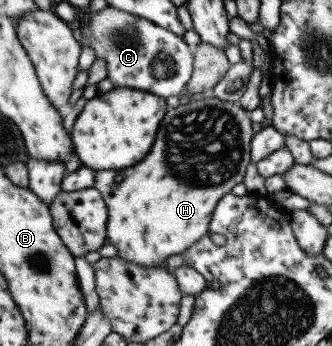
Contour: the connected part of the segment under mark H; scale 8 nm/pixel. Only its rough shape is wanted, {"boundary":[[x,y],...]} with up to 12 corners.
{"boundary":[[209,94],[95,172],[117,257],[158,268],[243,182],[249,111]]}

